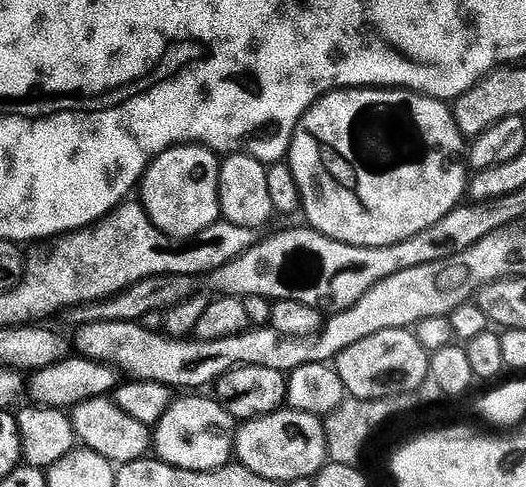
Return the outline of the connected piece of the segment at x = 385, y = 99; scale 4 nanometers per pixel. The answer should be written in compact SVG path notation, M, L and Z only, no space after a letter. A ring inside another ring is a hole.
M402 87L336 89L335 92L326 93L325 96L320 97L303 114L296 125L295 133L291 137L289 164L293 179L299 188L301 213L302 216L307 216L306 224L310 228L341 243L349 243L357 247L385 247L393 243L401 243L401 239L409 239L409 235L417 235L417 231L425 231L425 227L429 227L433 223L437 223L437 219L449 215L449 211L453 211L455 206L464 200L469 189L469 173L461 160L464 149L465 138L459 132L452 106L446 100L426 97L424 93L412 93L410 89Z

